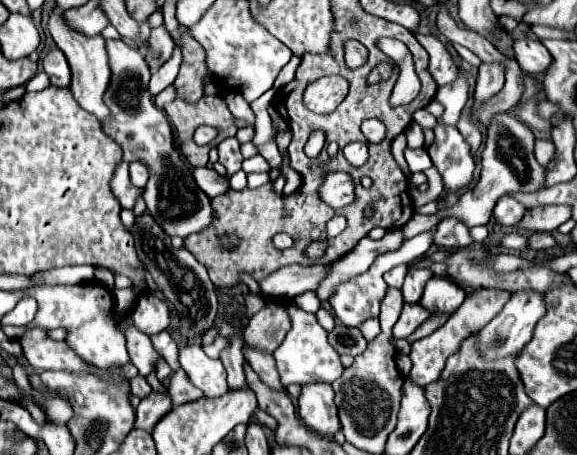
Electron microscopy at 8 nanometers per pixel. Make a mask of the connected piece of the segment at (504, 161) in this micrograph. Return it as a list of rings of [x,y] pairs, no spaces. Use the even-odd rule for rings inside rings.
[[[497,113],[497,117],[493,117],[493,121],[489,125],[485,149],[481,153],[481,157],[483,157],[483,171],[481,171],[479,183],[473,189],[469,189],[467,193],[463,193],[459,203],[453,205],[453,207],[441,209],[439,213],[429,215],[429,217],[415,213],[415,217],[409,219],[409,223],[401,229],[403,237],[411,239],[419,231],[423,233],[425,229],[431,229],[447,215],[459,217],[461,221],[465,221],[467,227],[487,225],[491,215],[493,215],[493,207],[499,201],[499,197],[503,197],[505,193],[517,193],[517,191],[523,191],[523,193],[537,191],[543,185],[543,181],[545,181],[545,177],[543,177],[545,169],[533,157],[533,139],[535,139],[533,133],[527,129],[527,125],[521,125],[521,121],[517,121],[515,115],[511,115],[511,113]]]

